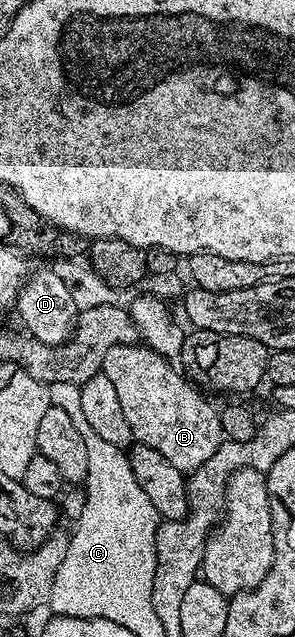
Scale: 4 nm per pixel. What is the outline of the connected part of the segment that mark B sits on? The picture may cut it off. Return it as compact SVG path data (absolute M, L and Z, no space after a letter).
M144 343L116 345L103 355L101 372L111 379L119 395L123 419L127 419L136 444L159 451L167 463L186 475L215 455L223 440L218 406L213 406L170 358L161 357Z

